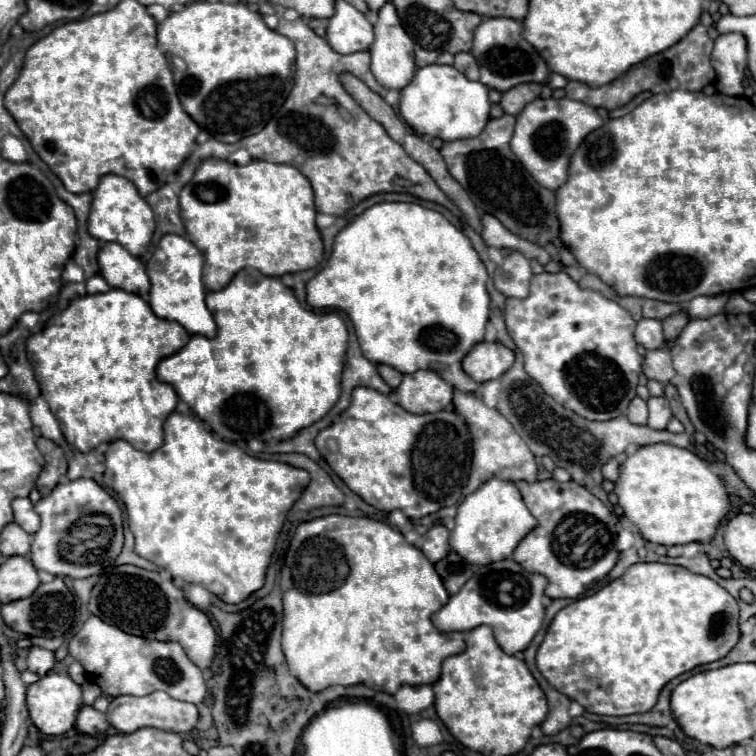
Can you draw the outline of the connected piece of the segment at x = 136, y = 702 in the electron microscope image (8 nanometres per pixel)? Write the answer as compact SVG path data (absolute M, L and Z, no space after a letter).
M151 692L147 696L117 696L111 700L109 704L109 710L107 710L107 720L109 724L123 732L123 734L129 734L129 732L135 732L139 728L145 728L145 726L153 726L153 728L159 728L159 730L165 730L165 732L177 732L177 734L183 734L183 732L191 732L199 720L199 712L197 712L197 706L195 704L189 704L189 702L181 702L181 700L175 700L171 696L167 696L165 692Z

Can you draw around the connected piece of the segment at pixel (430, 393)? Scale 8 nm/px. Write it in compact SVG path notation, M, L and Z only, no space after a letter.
M419 370L403 376L395 396L399 406L403 406L407 412L427 414L449 408L453 400L453 388L437 372Z

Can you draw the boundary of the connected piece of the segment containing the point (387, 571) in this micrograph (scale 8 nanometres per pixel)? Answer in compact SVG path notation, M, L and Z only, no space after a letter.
M331 514L299 524L285 556L285 576L289 578L283 580L287 586L283 590L283 654L289 672L311 692L337 684L365 684L395 694L403 684L433 684L443 660L465 648L461 632L445 634L431 624L431 614L449 600L433 564L385 521Z

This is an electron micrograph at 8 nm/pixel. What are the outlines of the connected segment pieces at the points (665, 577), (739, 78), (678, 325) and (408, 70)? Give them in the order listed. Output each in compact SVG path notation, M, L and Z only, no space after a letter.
M633 564L631 568L627 568L627 572L621 578L609 582L607 586L603 586L599 592L595 592L591 596L577 598L575 602L571 602L569 606L561 608L555 614L555 618L551 620L551 624L547 628L545 640L539 646L537 668L539 668L539 672L547 678L547 682L555 690L559 690L565 696L569 696L571 700L579 702L591 714L627 716L627 714L647 712L647 710L651 710L657 704L659 692L661 692L661 688L669 680L673 680L673 678L677 678L677 676L681 676L681 674L685 674L685 672L689 672L689 670L693 670L693 668L697 668L701 664L715 662L715 660L719 660L719 658L723 658L723 656L727 656L731 652L731 648L737 644L739 634L741 634L739 632L739 626L737 626L737 620L739 620L737 600L723 586L719 586L715 580L711 580L707 576L701 576L701 574L693 574L693 572L689 572L687 568L681 568L681 566L669 566L669 564Z
M727 32L727 34L719 34L713 46L713 54L711 54L711 64L717 72L717 90L727 94L727 96L743 96L743 76L745 76L745 68L747 68L747 40L743 34L739 32Z
M683 310L677 312L677 314L671 314L667 320L663 320L665 338L667 338L669 342L673 342L673 340L679 336L679 332L683 332L683 328L687 326L687 322L689 322L689 316L687 316Z
M387 2L379 12L377 12L377 20L375 20L375 42L371 46L371 72L375 74L377 82L387 88L387 90L403 90L411 78L417 72L415 60L413 60L413 44L411 38L407 36L407 32L403 30L395 6L391 2Z

